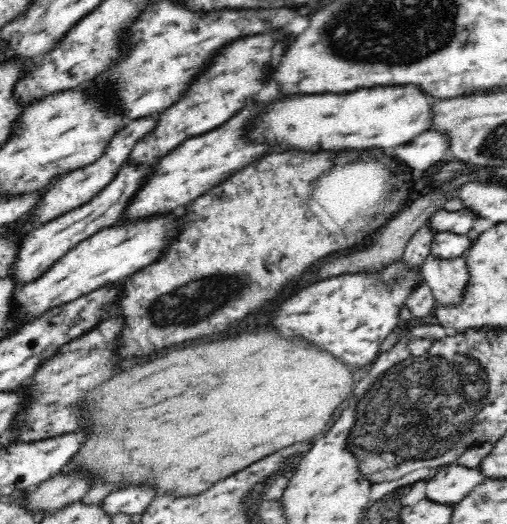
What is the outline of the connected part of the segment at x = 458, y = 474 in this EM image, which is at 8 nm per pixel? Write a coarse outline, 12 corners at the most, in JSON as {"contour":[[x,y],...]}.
{"contour":[[479,467],[441,468],[426,483],[426,498],[454,505],[487,477]]}

